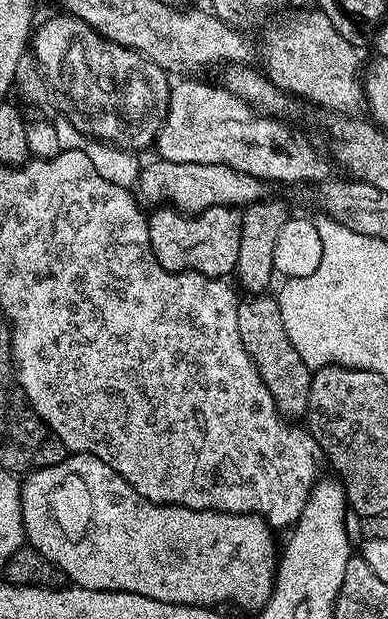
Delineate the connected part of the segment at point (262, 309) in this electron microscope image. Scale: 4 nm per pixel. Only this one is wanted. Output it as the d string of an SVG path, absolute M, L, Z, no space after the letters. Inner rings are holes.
M255 293L240 302L237 329L241 329L241 345L245 345L245 353L249 353L261 381L265 381L265 389L269 389L280 415L295 421L298 415L306 416L313 371L301 361L297 349L293 349L293 341L289 341L289 333L285 333L278 298L269 296Z

